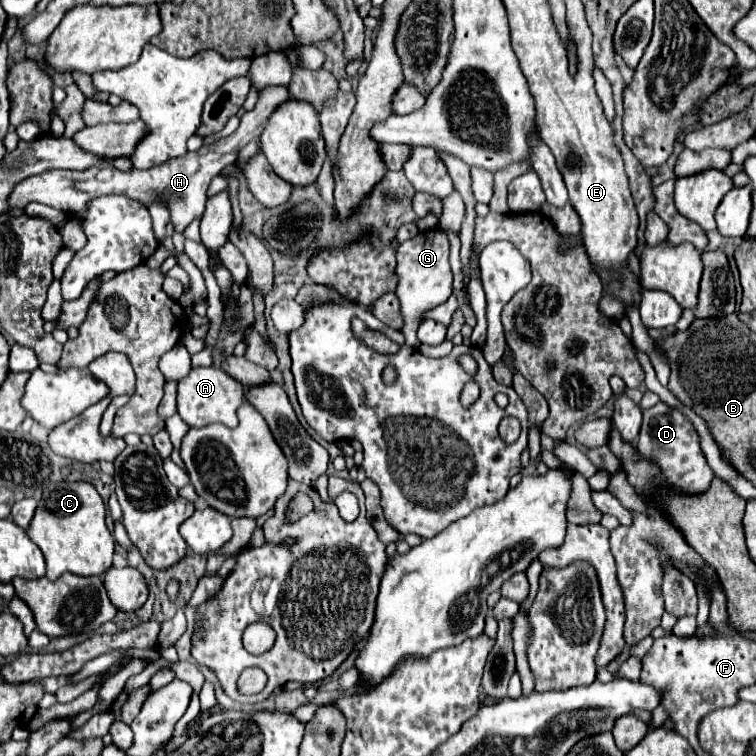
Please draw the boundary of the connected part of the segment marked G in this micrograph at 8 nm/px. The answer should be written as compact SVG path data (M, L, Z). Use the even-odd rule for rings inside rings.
M430 229L430 231L418 233L416 239L410 239L410 241L404 241L402 245L398 245L396 257L398 257L398 277L400 277L396 297L400 301L402 315L406 321L402 333L410 347L420 347L416 329L422 321L424 311L442 305L452 295L453 273L450 263L448 263L450 241L442 229Z

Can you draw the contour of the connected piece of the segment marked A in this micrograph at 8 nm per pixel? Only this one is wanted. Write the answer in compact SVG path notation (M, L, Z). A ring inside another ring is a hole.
M194 367L182 381L178 381L178 415L190 427L204 427L210 423L222 423L226 427L236 427L236 411L242 405L244 387L234 377L216 367Z

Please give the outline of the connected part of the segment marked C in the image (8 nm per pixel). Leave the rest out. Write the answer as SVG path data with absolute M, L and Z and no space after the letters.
M60 481L48 483L44 487L42 499L26 533L44 553L48 567L46 577L50 581L58 579L62 573L74 573L82 577L102 575L112 567L114 537L108 531L104 519L104 501L92 487L92 483Z

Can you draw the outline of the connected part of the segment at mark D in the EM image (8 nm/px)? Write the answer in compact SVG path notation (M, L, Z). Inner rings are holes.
M662 401L644 411L644 421L636 447L640 455L654 459L660 465L662 479L666 479L678 491L686 491L686 493L706 491L714 477L714 471L710 469L704 451L700 447L700 439L694 425L682 415L682 411L668 407Z

